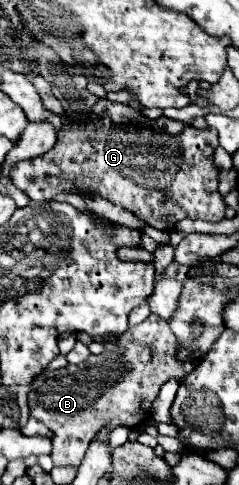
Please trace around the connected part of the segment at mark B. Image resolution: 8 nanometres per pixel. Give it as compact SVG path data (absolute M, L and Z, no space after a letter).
M150 314L144 322L124 332L118 346L124 350L126 362L124 356L112 352L104 352L100 356L90 354L86 362L78 366L70 364L66 368L66 376L40 374L36 380L32 380L28 392L30 416L44 422L54 432L54 466L80 466L88 444L106 422L112 426L140 426L142 416L144 420L148 418L160 386L170 378L182 380L188 372L192 372L194 366L194 362L180 364L180 360L176 360L176 336L168 328L168 322L156 314Z

